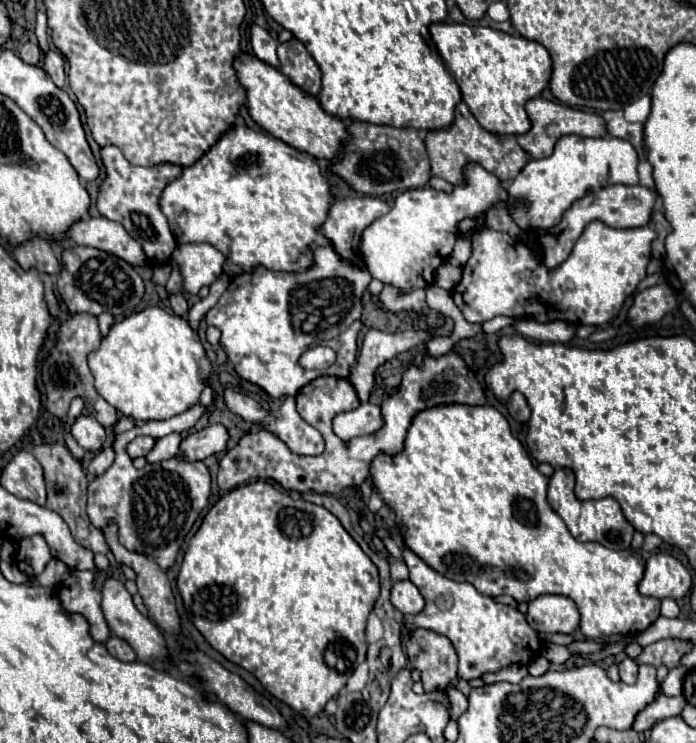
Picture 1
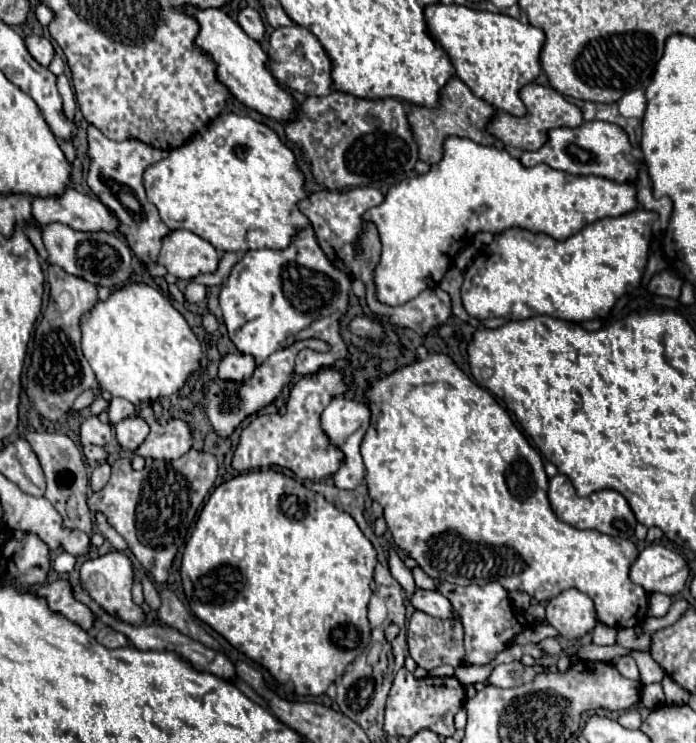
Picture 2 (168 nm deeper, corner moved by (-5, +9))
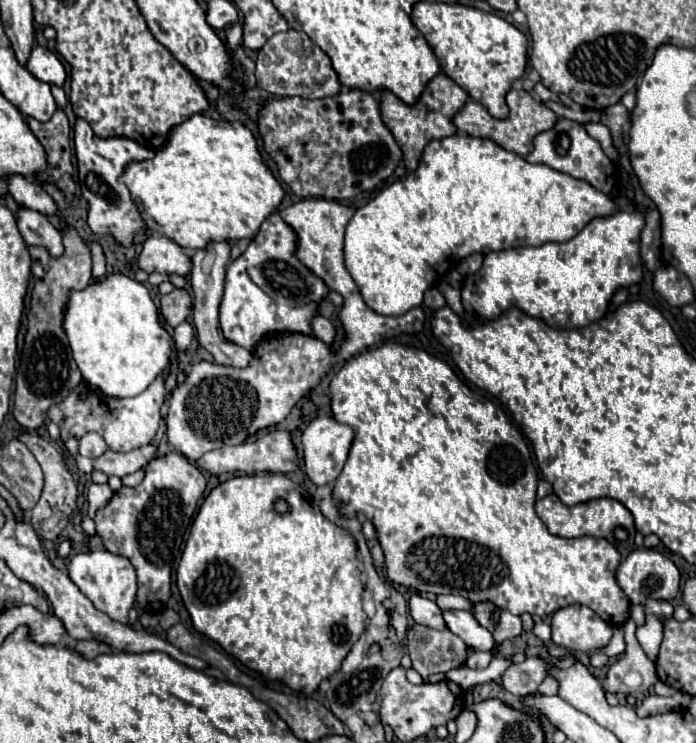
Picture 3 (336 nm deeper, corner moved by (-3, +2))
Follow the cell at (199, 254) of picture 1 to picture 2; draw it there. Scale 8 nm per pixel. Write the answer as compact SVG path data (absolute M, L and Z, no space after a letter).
M178 229L162 239L156 265L166 267L166 271L178 279L190 281L196 275L214 273L218 269L218 253L208 241L192 231Z

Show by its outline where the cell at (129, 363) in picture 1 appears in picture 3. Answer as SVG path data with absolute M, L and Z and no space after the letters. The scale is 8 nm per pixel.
M110 274L80 292L70 292L64 330L74 360L92 390L112 398L144 392L170 366L174 340L160 324L160 314L144 284L126 274Z

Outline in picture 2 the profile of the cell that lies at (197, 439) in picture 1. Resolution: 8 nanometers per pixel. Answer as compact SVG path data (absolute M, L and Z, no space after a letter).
M148 411L150 421L150 433L146 441L134 451L136 455L148 459L162 459L162 461L174 461L182 457L192 447L192 431L182 419L172 419L166 425L160 425L152 419Z

